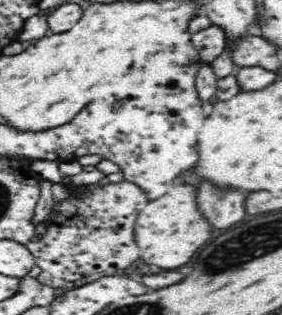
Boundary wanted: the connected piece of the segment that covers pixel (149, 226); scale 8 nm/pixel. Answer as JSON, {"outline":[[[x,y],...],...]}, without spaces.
{"outline":[[[190,184],[173,185],[168,195],[149,201],[135,221],[134,240],[140,258],[146,265],[158,265],[162,269],[182,267],[204,243],[210,241],[210,237],[212,227],[200,213],[196,188]]]}

